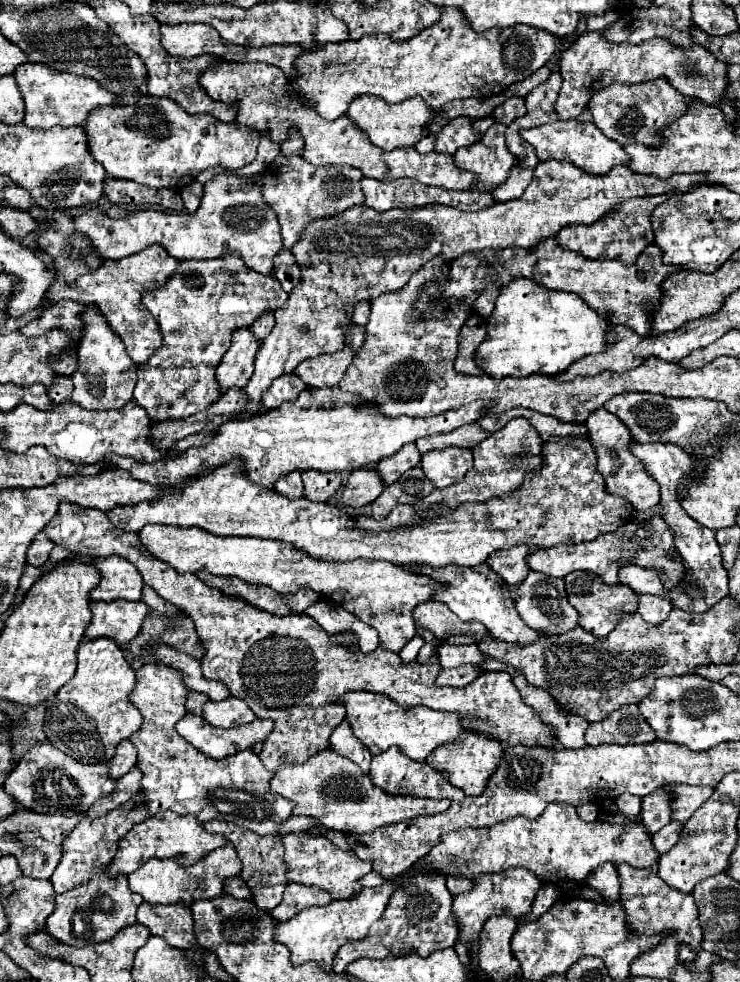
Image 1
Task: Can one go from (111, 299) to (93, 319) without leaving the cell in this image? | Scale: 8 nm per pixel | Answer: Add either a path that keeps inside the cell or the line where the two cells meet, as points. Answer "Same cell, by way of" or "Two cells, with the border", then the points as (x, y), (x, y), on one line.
Two cells, with the border (85, 306), (95, 305), (98, 307), (100, 313), (107, 319), (110, 327), (122, 338), (128, 355), (139, 366)

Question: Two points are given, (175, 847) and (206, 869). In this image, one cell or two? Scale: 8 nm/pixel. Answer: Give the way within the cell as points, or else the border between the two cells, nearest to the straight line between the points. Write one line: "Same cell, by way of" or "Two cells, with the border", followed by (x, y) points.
Two cells, with the border (141, 867), (153, 858), (177, 859), (177, 862), (183, 866), (192, 866), (194, 863), (205, 858), (208, 853), (224, 847), (229, 842)

